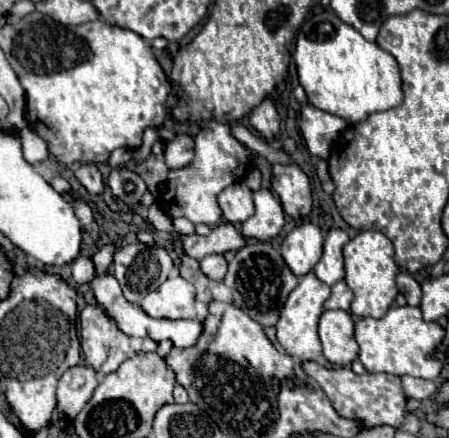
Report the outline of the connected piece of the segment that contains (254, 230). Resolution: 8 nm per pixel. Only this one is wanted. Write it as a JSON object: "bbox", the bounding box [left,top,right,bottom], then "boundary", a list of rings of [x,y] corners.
{"bbox":[241,188,285,240],"boundary":[[[261,188],[253,192],[255,214],[241,224],[241,232],[247,238],[271,240],[275,238],[285,224],[285,212],[277,196],[269,188]]]}

